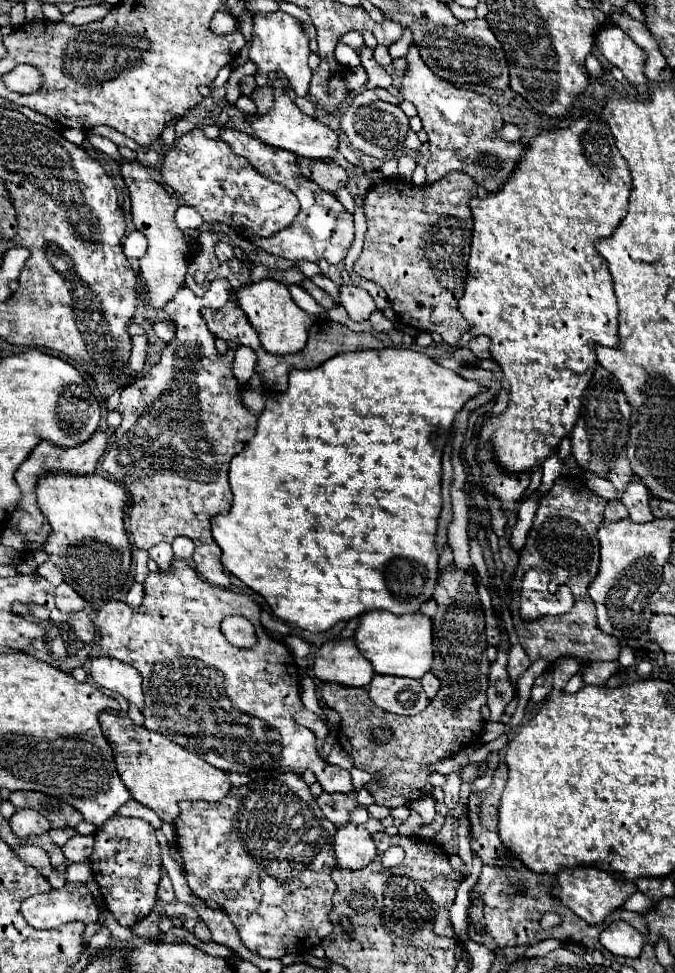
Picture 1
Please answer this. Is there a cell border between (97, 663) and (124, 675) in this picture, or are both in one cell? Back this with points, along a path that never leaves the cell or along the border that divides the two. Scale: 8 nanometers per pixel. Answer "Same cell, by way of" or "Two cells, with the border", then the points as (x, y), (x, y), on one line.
Same cell, by way of (110, 672)

